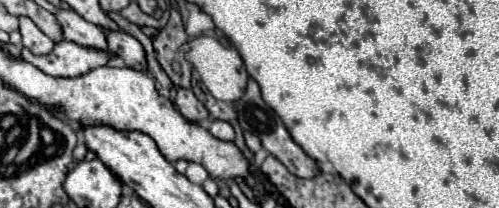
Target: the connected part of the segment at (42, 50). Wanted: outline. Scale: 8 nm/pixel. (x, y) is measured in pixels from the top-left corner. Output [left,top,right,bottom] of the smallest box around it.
[20,17,54,55]

